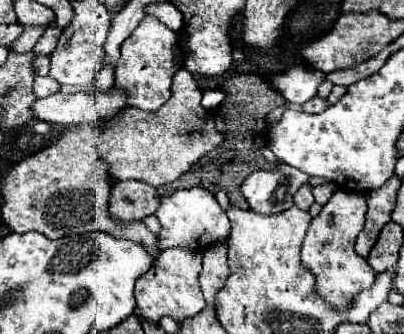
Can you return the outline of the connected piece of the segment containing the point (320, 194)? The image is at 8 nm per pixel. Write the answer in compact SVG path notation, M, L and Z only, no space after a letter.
M319 185L319 187L311 187L311 193L315 195L315 203L325 205L329 201L329 197L335 193L335 185Z

